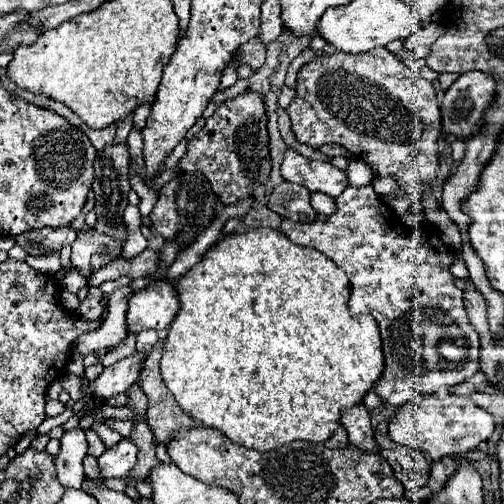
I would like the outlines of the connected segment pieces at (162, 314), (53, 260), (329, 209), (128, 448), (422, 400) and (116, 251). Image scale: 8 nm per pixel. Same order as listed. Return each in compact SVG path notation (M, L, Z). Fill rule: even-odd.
M158 282L154 288L138 290L128 300L126 330L138 334L142 330L164 330L178 312L178 296L174 284Z
M54 252L54 254L48 254L48 256L28 256L26 264L32 266L34 270L46 274L46 276L52 276L60 270L60 254Z
M320 192L310 194L310 204L318 214L324 214L324 216L330 216L334 212L334 208L336 208L334 198L330 198L328 194L320 194Z
M126 438L114 448L106 450L98 458L98 468L102 478L126 478L132 466L136 464L136 454L138 454L138 448Z
M424 394L414 398L408 404L396 408L396 414L390 418L388 436L404 446L410 446L418 452L428 454L432 460L438 460L446 454L460 454L464 450L472 450L482 440L490 440L494 432L494 416L480 406L476 406L470 398L458 394Z
M96 230L78 232L78 238L72 242L72 266L88 280L96 270L116 260L122 254L122 246L120 240Z

